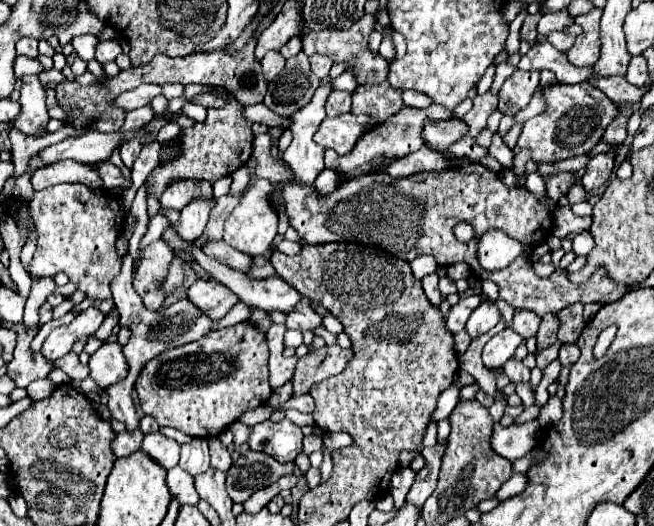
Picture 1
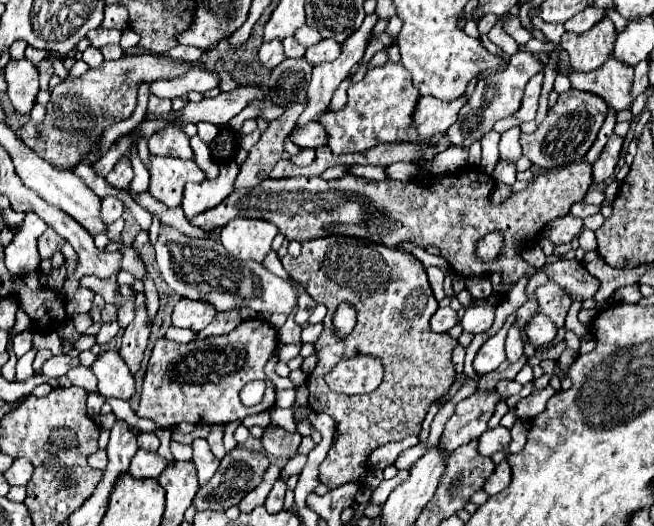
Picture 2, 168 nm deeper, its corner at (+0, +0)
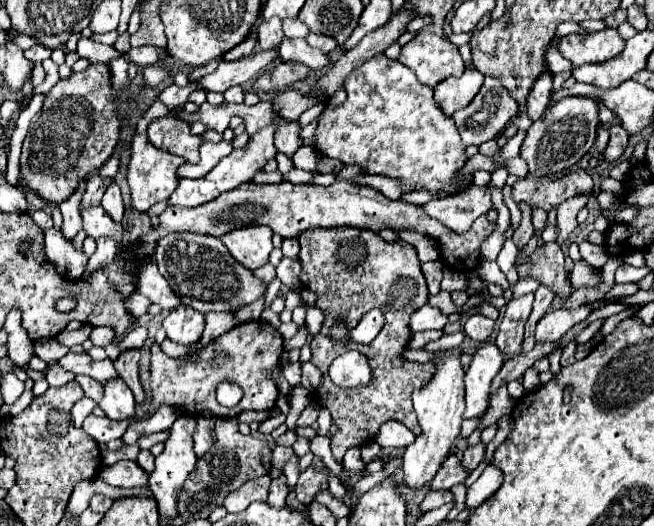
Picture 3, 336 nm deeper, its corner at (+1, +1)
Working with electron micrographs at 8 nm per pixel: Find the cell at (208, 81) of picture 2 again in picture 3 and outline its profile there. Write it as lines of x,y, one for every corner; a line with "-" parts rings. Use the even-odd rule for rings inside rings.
256,52
256,54
240,58
236,62
220,62
220,66
212,74
206,74
206,76
194,80
194,84
200,88
208,88
212,92
224,92
230,86
248,84
276,56
278,56
278,52

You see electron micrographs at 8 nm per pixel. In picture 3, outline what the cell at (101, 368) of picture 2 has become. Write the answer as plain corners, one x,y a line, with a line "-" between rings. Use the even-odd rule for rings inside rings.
118,376
114,380
108,380
108,384
104,384
104,398
98,404
108,418
112,420
124,420
128,416
134,416
134,394
132,390
124,384
124,380
120,380

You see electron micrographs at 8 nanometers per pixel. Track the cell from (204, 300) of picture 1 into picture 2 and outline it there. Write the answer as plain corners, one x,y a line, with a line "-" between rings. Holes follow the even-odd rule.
179,299
173,313
171,313
171,325
201,331
211,323
215,313
217,313
215,307
211,307
209,303

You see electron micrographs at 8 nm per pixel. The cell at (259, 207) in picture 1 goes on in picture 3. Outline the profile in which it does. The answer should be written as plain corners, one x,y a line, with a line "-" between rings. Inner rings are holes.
246,226
224,234
222,242
240,264
256,270
268,262
268,254
272,250
272,234
274,232
268,226

